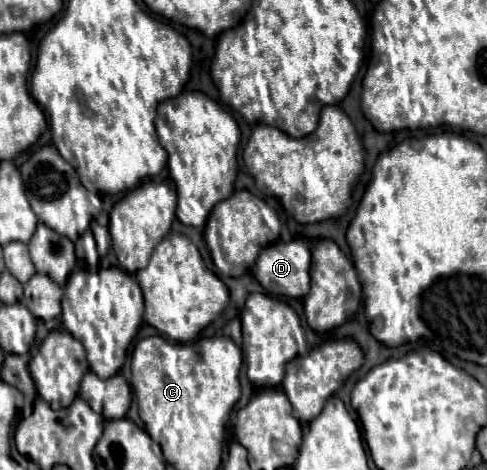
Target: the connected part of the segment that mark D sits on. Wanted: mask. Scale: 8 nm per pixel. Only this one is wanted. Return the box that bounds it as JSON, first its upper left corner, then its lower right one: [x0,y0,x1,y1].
[252,238,311,297]

